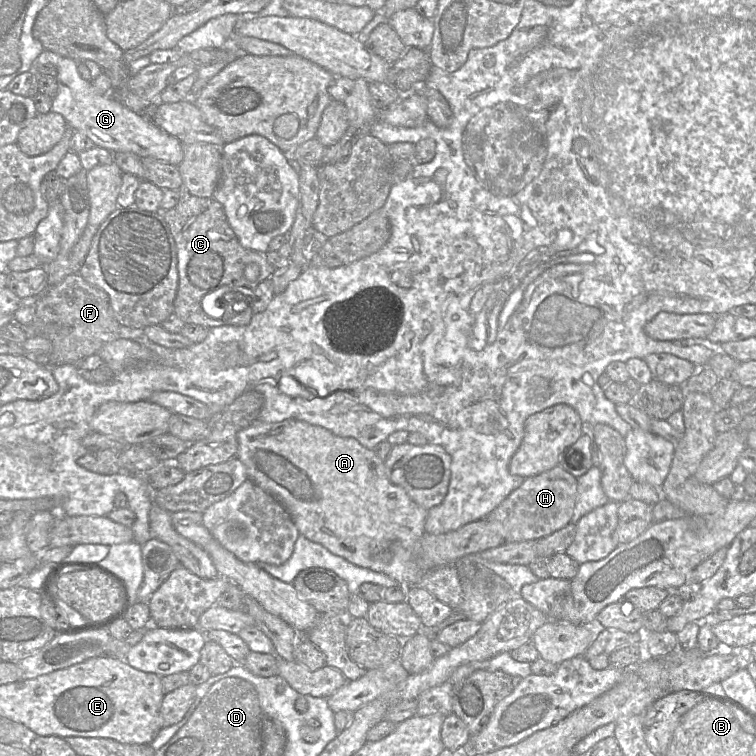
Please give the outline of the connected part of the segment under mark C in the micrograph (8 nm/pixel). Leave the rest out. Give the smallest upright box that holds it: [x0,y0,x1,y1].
[164,191,275,328]

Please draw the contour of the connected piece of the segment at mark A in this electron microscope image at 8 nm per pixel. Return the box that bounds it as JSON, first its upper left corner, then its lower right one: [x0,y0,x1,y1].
[237,419,428,588]

